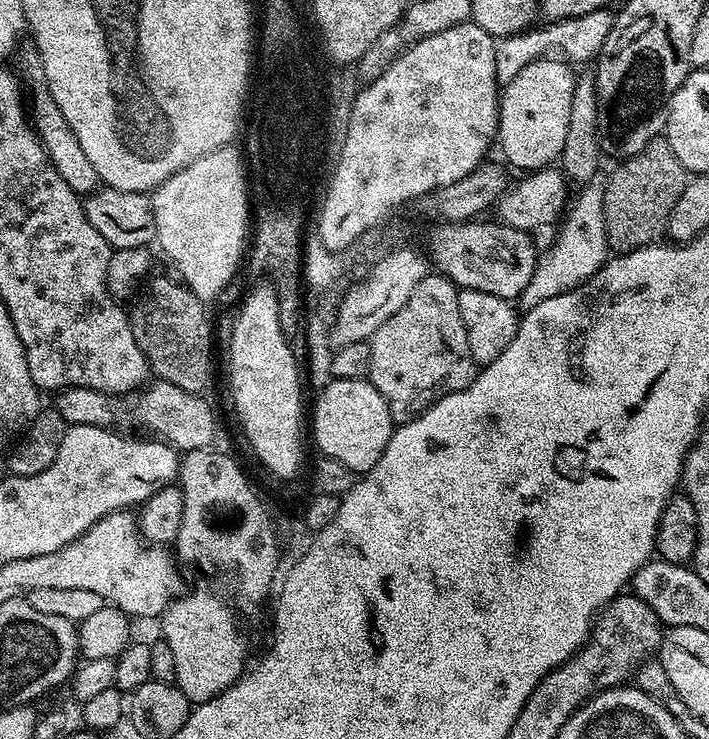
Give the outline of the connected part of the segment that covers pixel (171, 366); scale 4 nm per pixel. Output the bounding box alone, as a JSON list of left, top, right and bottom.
[130,278,212,393]

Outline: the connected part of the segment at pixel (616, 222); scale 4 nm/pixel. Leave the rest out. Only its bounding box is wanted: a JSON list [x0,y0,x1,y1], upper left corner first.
[604,139,690,254]

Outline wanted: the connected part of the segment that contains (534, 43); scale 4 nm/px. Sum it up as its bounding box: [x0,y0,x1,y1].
[496,10,614,86]

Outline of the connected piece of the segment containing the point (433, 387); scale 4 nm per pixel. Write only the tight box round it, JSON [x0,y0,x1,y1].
[367,274,478,425]

